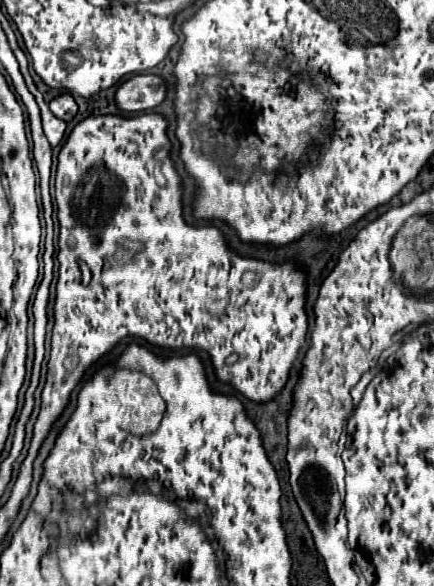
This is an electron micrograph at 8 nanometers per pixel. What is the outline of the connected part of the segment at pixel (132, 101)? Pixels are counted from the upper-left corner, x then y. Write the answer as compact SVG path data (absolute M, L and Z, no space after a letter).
M137 74L125 80L115 92L115 104L123 112L145 112L159 106L167 86L163 78L153 74Z

